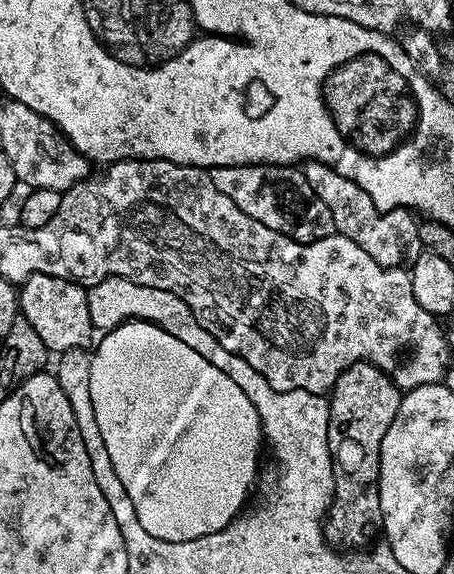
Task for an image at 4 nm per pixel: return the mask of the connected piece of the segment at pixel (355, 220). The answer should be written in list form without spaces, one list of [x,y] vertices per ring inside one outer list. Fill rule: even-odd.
[[[321,161],[303,162],[302,168],[306,175],[306,183],[310,183],[314,195],[326,203],[326,208],[334,219],[336,232],[340,233],[350,243],[358,243],[374,263],[391,269],[411,267],[422,252],[419,241],[419,224],[417,218],[407,209],[386,209],[374,207],[374,199],[358,187],[346,175],[338,175],[334,167],[330,167]]]

